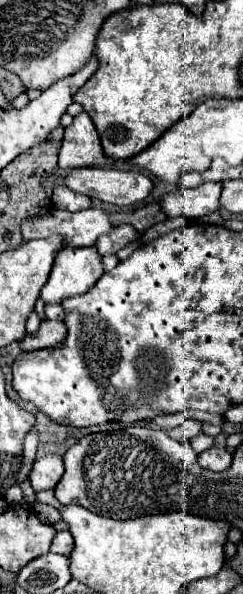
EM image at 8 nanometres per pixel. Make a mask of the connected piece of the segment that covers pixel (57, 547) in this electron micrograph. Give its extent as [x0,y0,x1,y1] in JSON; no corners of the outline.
[51,530,73,556]

